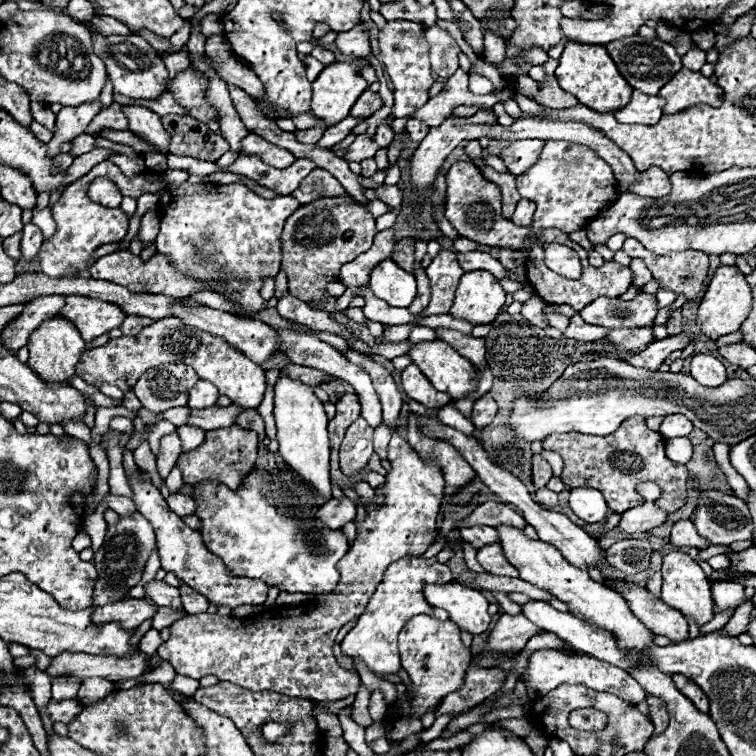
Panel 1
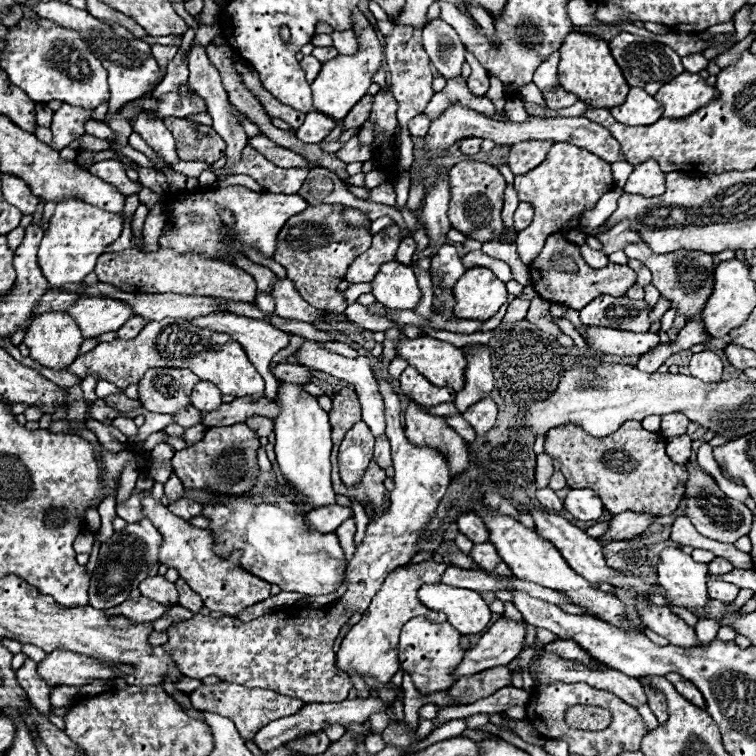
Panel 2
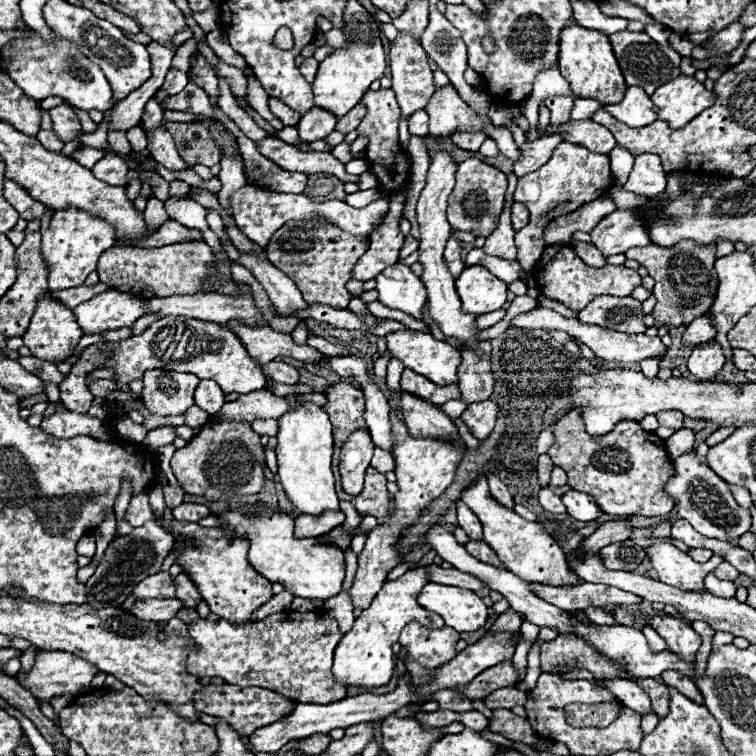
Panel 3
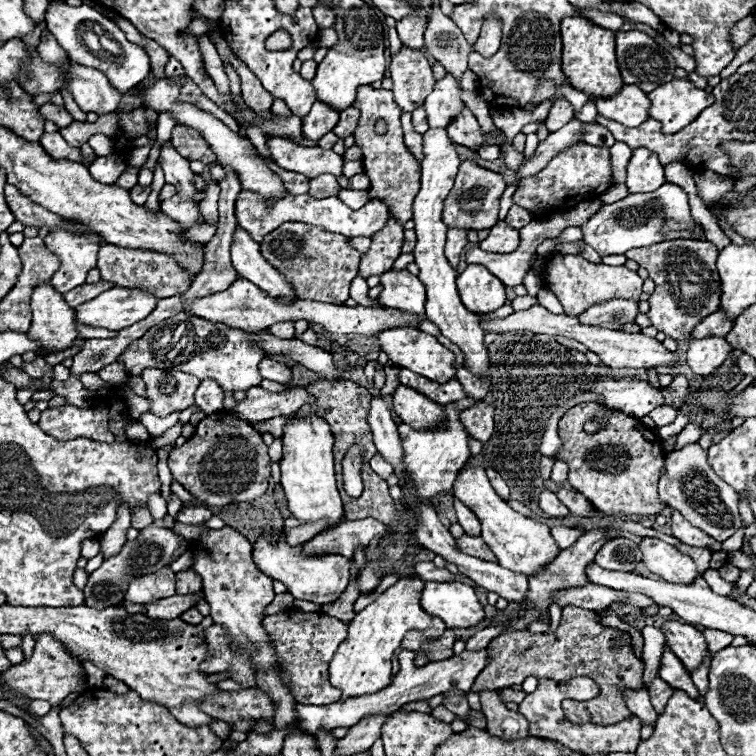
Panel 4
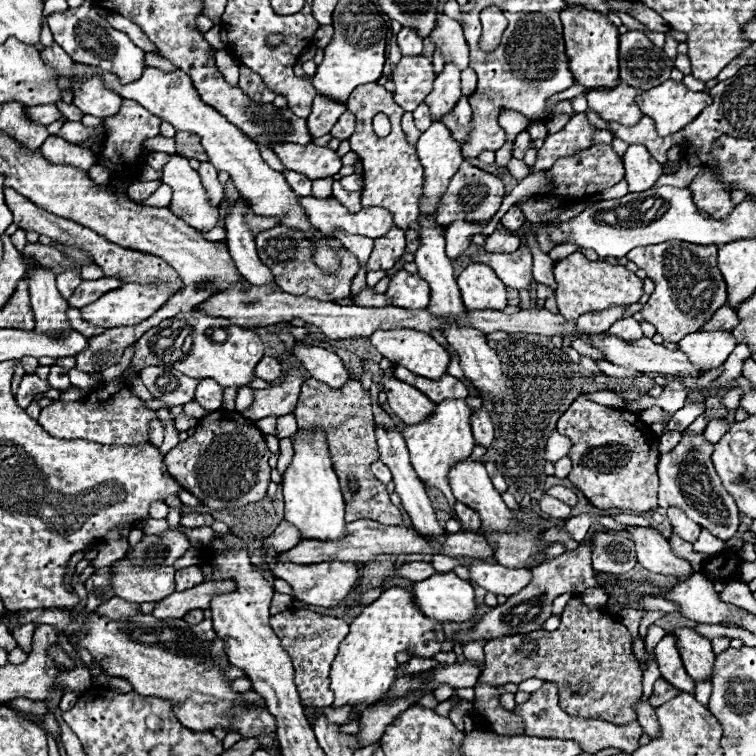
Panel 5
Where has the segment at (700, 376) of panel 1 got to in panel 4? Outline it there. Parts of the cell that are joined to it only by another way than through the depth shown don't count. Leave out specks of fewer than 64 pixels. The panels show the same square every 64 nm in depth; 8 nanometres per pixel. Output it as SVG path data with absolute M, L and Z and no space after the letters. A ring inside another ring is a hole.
M706 336L706 338L690 338L688 344L688 366L694 374L708 376L718 366L724 364L728 354L732 352L732 346L726 342L724 336Z

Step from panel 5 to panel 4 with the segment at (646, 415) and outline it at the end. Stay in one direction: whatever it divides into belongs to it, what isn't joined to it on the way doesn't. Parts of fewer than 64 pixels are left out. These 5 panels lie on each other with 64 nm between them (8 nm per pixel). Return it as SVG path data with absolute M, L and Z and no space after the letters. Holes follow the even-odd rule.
M660 406L660 408L654 408L652 414L648 414L648 416L652 416L652 420L656 422L656 426L666 426L666 424L674 422L676 414L678 414L678 410L674 410L670 406Z

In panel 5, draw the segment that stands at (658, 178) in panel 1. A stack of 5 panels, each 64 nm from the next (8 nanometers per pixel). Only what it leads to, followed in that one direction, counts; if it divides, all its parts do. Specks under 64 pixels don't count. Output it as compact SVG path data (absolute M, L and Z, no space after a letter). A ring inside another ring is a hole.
M630 144L624 152L624 180L630 186L630 192L644 192L662 176L662 164L658 164L650 152L640 144Z

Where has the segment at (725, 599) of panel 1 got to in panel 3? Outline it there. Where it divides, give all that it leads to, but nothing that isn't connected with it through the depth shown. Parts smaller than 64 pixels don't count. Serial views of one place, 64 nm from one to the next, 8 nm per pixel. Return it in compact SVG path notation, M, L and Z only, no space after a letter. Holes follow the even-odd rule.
M712 572L704 578L704 586L708 592L712 592L714 596L724 596L724 598L732 598L736 592L736 584L728 582L728 580L720 580L716 578Z

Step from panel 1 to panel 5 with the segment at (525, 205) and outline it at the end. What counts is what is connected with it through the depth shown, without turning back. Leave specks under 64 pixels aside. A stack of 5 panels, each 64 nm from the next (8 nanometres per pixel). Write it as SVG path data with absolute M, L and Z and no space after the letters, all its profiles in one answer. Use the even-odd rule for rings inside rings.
M510 208L508 212L506 212L506 216L500 220L502 222L502 226L504 228L508 228L508 230L520 230L522 226L524 226L524 222L526 222L526 218L524 218L524 214L520 212L520 208Z

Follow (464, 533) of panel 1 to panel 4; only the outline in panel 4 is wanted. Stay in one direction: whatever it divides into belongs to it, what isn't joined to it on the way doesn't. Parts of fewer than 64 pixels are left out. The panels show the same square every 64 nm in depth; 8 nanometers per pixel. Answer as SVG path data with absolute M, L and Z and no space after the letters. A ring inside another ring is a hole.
M454 500L454 508L456 508L458 524L464 528L464 532L470 536L478 536L480 534L480 520L476 518L476 514L472 514L472 510L466 508L460 500Z

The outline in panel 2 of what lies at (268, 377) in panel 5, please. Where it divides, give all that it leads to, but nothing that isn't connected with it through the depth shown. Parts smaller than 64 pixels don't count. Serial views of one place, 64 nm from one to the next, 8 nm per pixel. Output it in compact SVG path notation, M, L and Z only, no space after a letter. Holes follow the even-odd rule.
M276 364L272 368L278 382L290 382L290 384L308 384L310 382L310 370L298 364Z

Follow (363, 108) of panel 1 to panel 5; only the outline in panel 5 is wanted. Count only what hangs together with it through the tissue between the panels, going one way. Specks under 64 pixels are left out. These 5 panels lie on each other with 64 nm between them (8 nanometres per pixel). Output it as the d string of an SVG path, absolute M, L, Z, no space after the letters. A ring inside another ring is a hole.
M346 110L340 118L338 118L338 122L332 126L332 136L334 138L338 138L338 140L348 140L350 136L352 136L352 132L354 132L354 116Z

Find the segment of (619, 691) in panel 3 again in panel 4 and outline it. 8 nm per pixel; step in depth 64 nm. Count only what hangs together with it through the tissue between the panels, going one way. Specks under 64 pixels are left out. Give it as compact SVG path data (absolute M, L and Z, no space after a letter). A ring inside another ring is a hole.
M644 688L638 690L638 692L630 692L626 696L626 704L628 704L630 712L640 718L642 724L652 724L652 726L656 724L658 714L654 712L654 708L650 704L650 696L648 696L648 692Z

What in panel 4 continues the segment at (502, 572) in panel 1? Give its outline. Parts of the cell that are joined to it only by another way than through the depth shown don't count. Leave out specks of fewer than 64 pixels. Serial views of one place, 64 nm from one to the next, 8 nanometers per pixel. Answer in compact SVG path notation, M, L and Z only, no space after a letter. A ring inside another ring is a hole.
M464 534L464 536L456 538L456 548L460 548L460 552L464 552L468 556L476 556L480 560L492 560L492 562L496 562L496 556L484 544L482 536L468 536L468 534Z

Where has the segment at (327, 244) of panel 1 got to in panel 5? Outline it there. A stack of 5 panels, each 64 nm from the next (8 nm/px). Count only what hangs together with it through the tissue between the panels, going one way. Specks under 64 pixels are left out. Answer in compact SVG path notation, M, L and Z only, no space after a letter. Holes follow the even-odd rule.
M274 226L270 230L264 230L264 232L256 234L254 242L256 242L256 248L258 248L260 260L270 268L270 272L274 276L274 282L284 292L310 296L310 298L318 298L318 300L330 300L330 302L340 300L340 298L348 298L352 278L358 272L358 260L348 250L344 250L342 244L336 238L330 240L336 246L338 256L342 260L342 268L336 274L326 274L312 262L312 252L314 252L312 244L298 230L292 230L292 228L286 228L286 226Z

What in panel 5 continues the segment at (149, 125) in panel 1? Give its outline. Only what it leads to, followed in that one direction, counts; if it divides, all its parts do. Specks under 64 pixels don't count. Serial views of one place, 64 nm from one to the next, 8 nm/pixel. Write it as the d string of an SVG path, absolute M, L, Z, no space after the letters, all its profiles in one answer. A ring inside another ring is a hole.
M172 154L170 162L164 166L162 182L168 184L174 192L170 210L180 220L198 232L208 232L218 224L220 210L208 202L206 188L186 158Z

